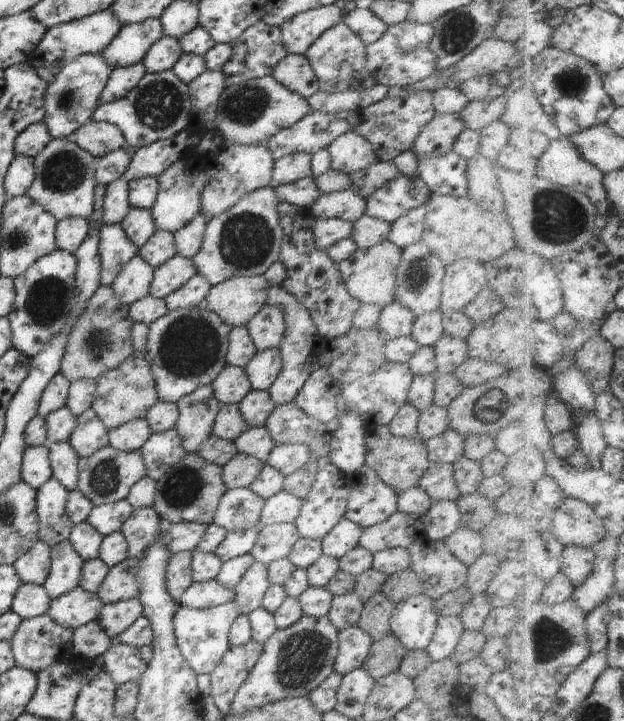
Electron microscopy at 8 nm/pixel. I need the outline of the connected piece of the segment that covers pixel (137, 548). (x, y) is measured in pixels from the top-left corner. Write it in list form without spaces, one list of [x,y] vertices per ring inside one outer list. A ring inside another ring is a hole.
[[[153,507],[132,510],[120,531],[125,537],[130,557],[143,556],[144,550],[156,541],[160,524],[161,518]]]

